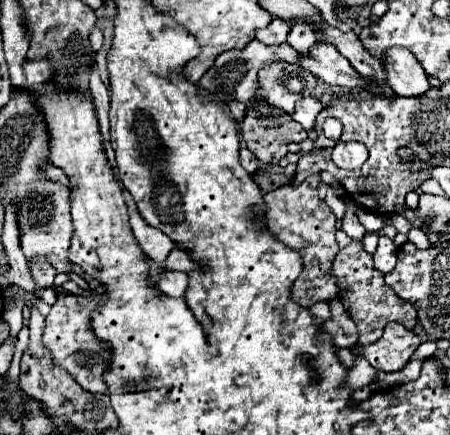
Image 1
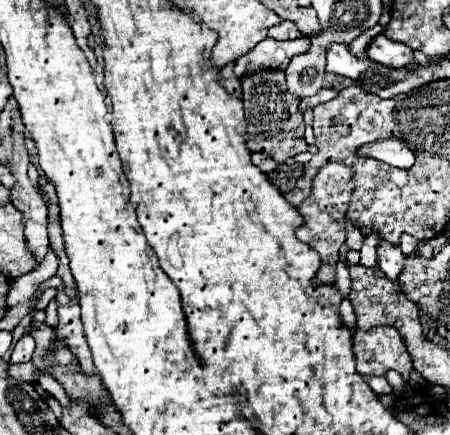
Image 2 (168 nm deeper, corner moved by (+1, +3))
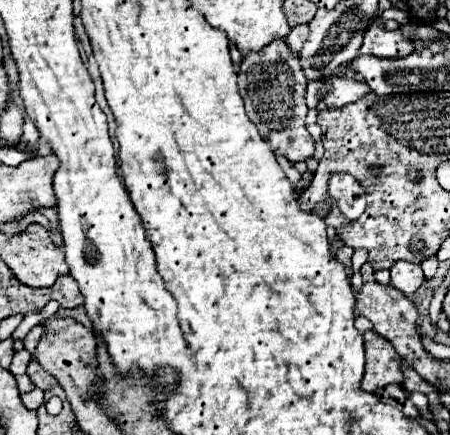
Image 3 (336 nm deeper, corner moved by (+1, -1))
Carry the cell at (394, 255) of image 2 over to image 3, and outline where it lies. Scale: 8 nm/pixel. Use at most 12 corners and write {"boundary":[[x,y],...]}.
{"boundary":[[396,261],[390,285],[412,295],[424,281],[420,265]]}

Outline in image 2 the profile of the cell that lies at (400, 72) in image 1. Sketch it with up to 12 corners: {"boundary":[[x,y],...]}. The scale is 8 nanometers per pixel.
{"boundary":[[384,37],[372,39],[366,55],[392,67],[412,63],[412,49]]}

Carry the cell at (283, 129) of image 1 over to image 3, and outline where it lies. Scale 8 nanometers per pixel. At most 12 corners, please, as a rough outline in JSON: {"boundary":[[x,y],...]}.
{"boundary":[[284,39],[246,53],[246,115],[276,155],[314,155],[306,77]]}

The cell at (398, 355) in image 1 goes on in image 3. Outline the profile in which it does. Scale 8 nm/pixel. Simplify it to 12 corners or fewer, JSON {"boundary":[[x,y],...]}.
{"boundary":[[364,333],[364,391],[402,385],[402,359],[392,343]]}

